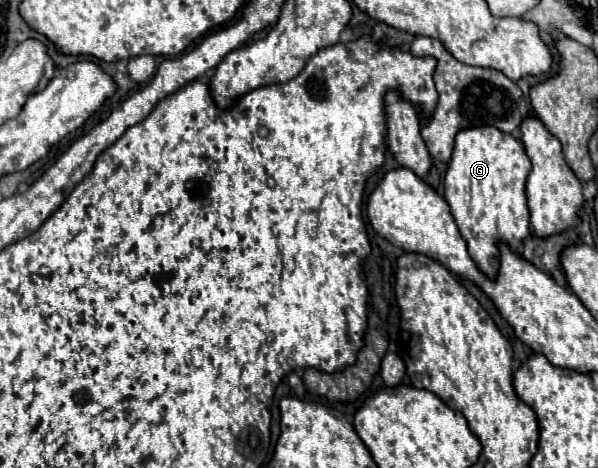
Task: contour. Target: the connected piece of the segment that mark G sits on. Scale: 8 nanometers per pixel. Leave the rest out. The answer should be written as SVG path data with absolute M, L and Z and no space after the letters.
M483 125L463 129L455 137L453 155L445 173L445 199L451 207L455 223L467 241L469 253L487 277L495 277L499 269L497 243L507 243L513 251L529 237L529 209L525 197L525 181L531 163L523 145L497 127Z

